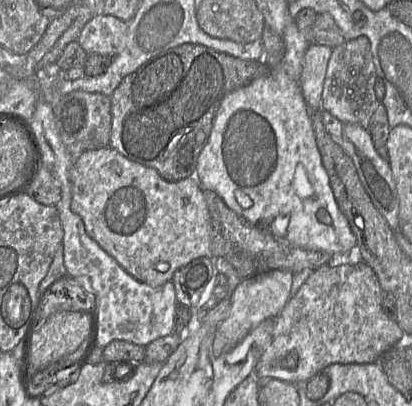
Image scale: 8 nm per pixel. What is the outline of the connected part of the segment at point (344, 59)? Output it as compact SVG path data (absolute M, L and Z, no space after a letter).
M361 36L332 49L322 90L321 110L329 112L344 125L356 124L366 128L379 102L374 89L377 74L369 40Z

